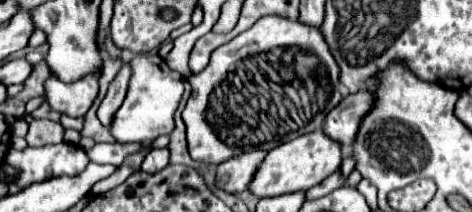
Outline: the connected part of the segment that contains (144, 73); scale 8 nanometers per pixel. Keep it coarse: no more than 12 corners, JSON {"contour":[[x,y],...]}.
{"contour":[[136,54],[110,126],[146,144],[174,130],[182,74]]}

